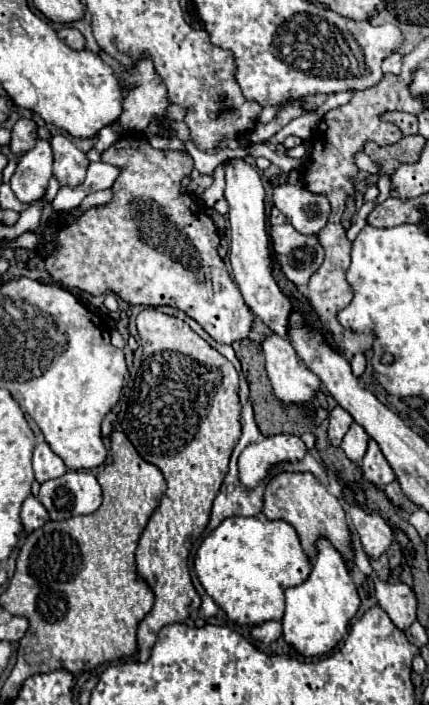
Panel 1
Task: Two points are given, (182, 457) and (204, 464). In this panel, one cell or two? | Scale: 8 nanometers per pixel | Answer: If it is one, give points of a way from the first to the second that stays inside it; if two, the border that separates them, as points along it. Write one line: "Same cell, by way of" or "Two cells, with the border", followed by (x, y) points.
Same cell, by way of (193, 457)

